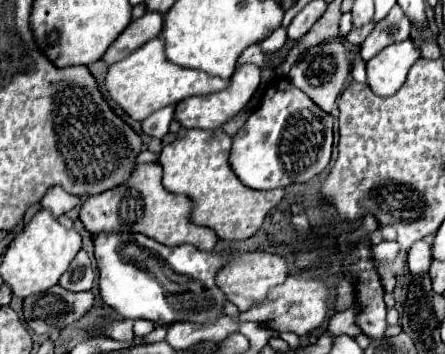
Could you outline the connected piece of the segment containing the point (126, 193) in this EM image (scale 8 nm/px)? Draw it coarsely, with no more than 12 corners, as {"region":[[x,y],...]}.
{"region":[[158,162],[88,196],[90,234],[140,232],[210,252],[218,238],[190,222],[192,200],[162,186]]}

